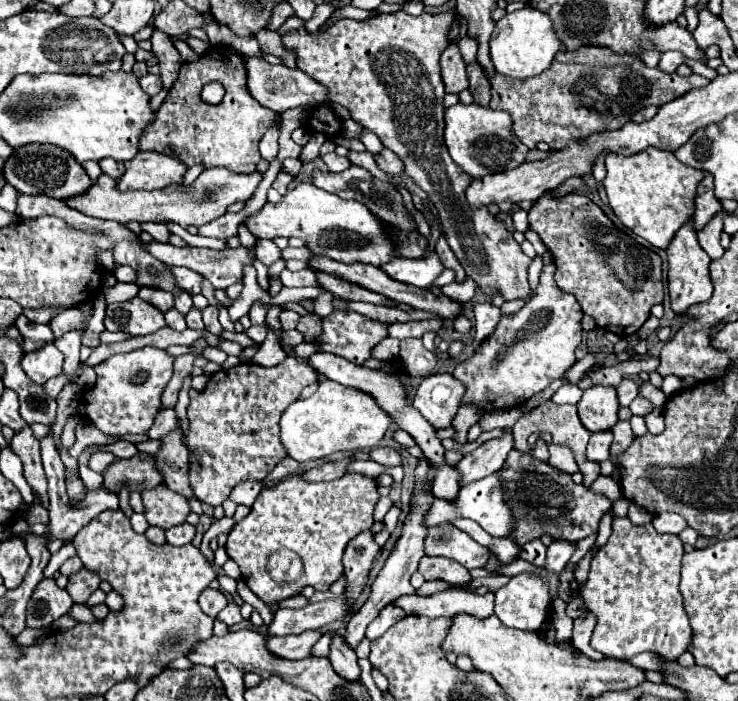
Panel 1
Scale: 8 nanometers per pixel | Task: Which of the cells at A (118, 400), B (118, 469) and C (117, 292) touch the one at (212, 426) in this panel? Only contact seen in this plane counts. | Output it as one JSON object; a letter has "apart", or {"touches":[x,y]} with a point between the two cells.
{"A":"apart","B":"apart","C":"apart"}

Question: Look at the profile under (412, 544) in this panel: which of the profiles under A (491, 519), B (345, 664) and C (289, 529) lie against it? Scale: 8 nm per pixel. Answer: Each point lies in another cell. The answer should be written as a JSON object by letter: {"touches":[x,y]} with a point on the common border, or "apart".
{"A":{"touches":[426,511]},"B":{"touches":[347,642]},"C":"apart"}

